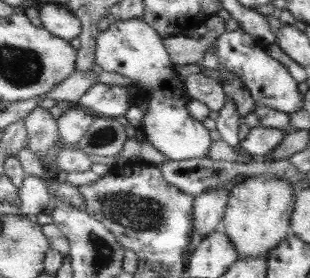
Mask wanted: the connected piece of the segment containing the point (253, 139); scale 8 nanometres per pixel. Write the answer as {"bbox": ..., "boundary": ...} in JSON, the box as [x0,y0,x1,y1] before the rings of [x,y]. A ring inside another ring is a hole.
{"bbox":[241,126,285,159],"boundary":[[[256,126],[250,130],[248,137],[241,142],[244,157],[259,159],[267,156],[284,141],[285,133],[270,126]]]}

